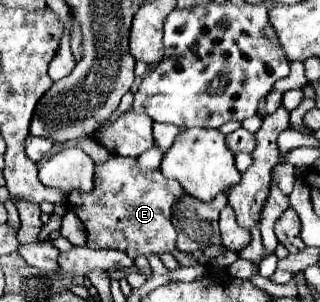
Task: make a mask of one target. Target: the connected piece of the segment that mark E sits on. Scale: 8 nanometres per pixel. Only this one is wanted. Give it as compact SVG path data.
M109 155L107 161L95 165L95 177L93 177L93 191L91 193L79 193L75 203L75 193L69 195L69 209L77 213L77 217L83 221L87 229L87 247L91 249L117 249L127 253L129 257L135 259L137 255L148 257L150 254L160 256L163 253L171 253L179 262L180 266L195 265L197 261L190 254L183 253L175 249L175 237L177 231L171 225L171 205L183 195L183 187L177 181L171 181L163 177L159 169L143 171L139 163L131 157L119 157L119 155Z

